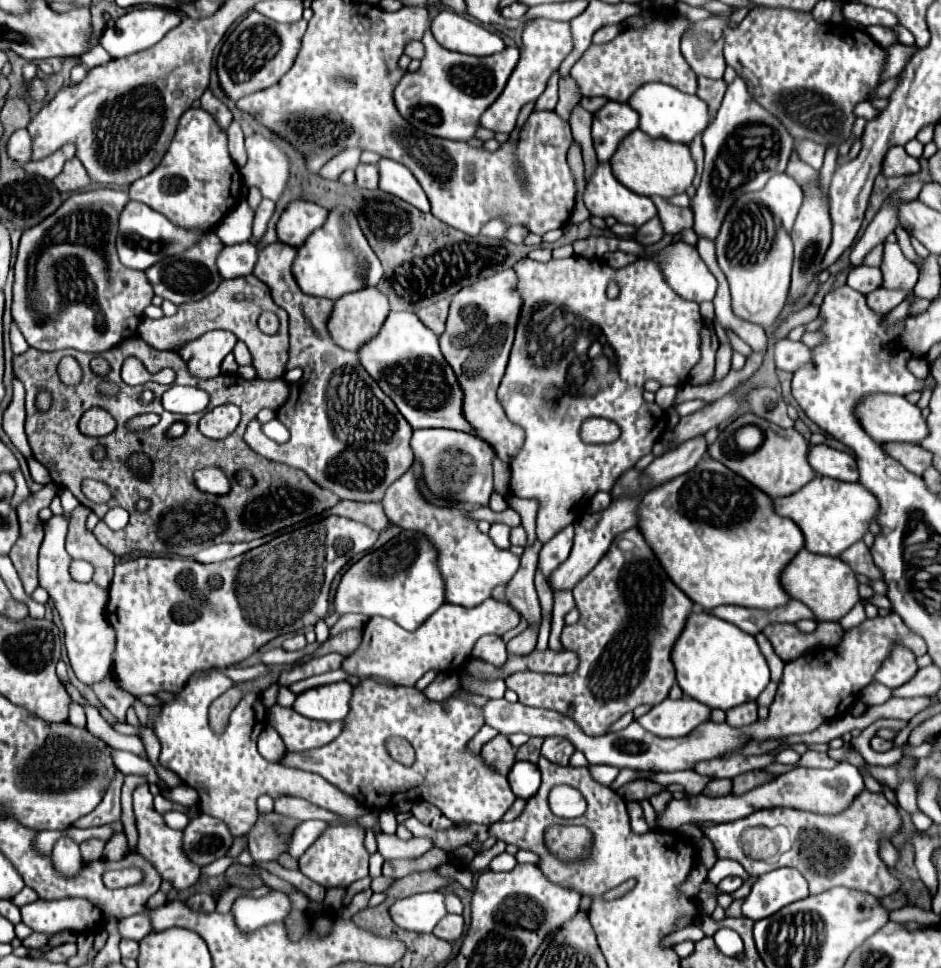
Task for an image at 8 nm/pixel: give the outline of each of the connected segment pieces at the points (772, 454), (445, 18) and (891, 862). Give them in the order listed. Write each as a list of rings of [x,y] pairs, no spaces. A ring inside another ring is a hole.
[[[745,413],[719,433],[717,441],[709,447],[709,455],[713,459],[719,459],[723,465],[731,467],[731,471],[735,471],[737,475],[743,475],[749,483],[755,483],[755,487],[759,487],[761,491],[767,491],[767,495],[771,495],[773,499],[777,499],[777,497],[793,495],[803,485],[807,485],[809,481],[815,479],[817,473],[813,471],[813,467],[807,461],[809,449],[811,449],[811,445],[795,427],[781,429],[781,427],[769,423],[767,419],[761,419],[753,413]],[[743,425],[757,425],[765,433],[763,445],[759,449],[755,449],[753,453],[739,451],[739,447],[735,443],[735,429],[739,429]]]
[[[441,11],[431,23],[431,33],[439,45],[463,55],[489,57],[505,49],[497,33],[467,21],[463,15],[453,11]]]
[[[887,841],[879,843],[879,847],[881,847],[881,859],[883,859],[889,867],[895,867],[895,863],[897,863],[897,849],[895,849],[891,843],[887,843]]]

